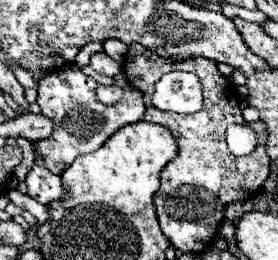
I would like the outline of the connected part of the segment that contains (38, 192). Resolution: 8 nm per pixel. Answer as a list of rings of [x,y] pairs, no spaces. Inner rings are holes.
[[[38,160],[32,170],[26,176],[26,184],[28,184],[28,196],[32,196],[36,202],[40,204],[50,204],[58,198],[64,198],[66,192],[62,188],[62,180],[60,176],[48,172],[42,164],[42,160]]]

